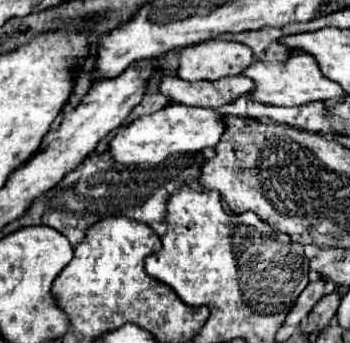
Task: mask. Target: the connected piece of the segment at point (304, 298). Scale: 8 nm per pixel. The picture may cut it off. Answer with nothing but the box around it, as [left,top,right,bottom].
[285,276,325,326]

